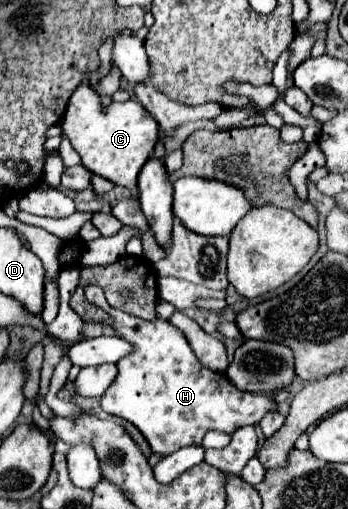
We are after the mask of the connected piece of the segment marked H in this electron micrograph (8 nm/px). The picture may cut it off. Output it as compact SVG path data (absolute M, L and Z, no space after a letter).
M87 286L85 296L113 318L113 330L119 338L133 346L133 352L117 362L119 376L111 382L111 388L101 396L101 408L109 414L121 416L133 422L147 438L153 452L163 456L191 444L201 444L209 430L233 434L247 424L259 424L265 412L277 410L273 398L243 392L229 382L221 372L205 368L193 354L183 332L167 320L141 320L111 308L97 286Z

